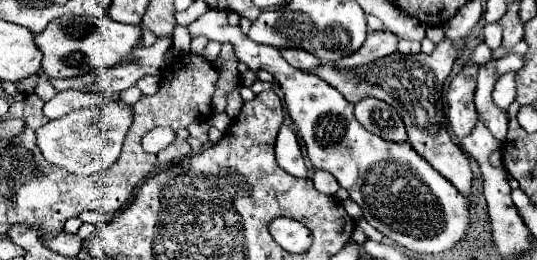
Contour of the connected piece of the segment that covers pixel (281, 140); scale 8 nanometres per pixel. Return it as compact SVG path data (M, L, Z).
M283 124L275 142L275 156L277 164L291 176L307 178L307 166L303 158L303 150L299 144L299 138L291 124Z

